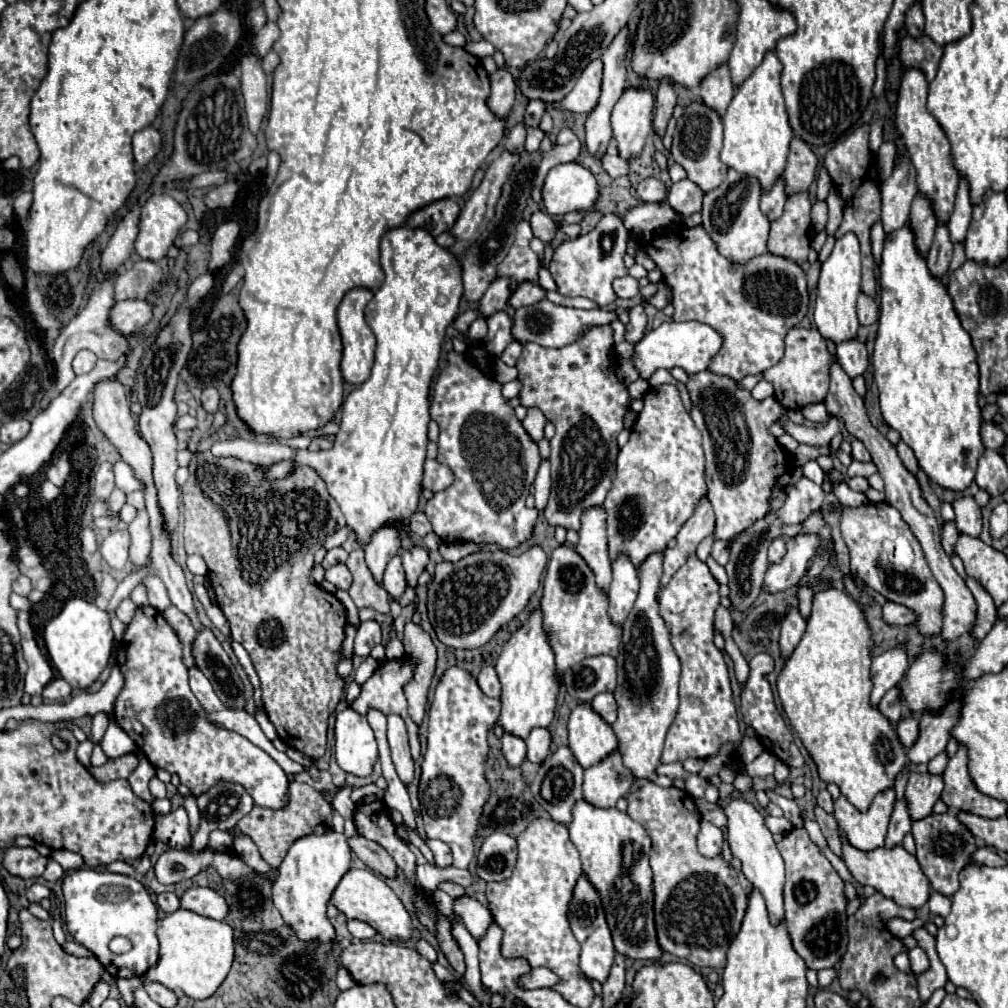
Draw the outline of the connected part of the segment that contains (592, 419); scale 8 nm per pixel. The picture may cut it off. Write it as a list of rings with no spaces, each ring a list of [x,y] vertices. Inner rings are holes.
[[[610,325],[592,327],[586,335],[562,349],[544,349],[536,343],[526,343],[522,347],[522,355],[516,363],[518,381],[522,389],[518,393],[520,405],[530,409],[536,407],[544,413],[544,417],[554,423],[556,435],[550,441],[550,467],[552,467],[552,491],[548,507],[544,509],[544,517],[552,527],[564,529],[580,529],[580,517],[590,507],[600,507],[606,499],[606,493],[612,487],[616,477],[616,455],[618,443],[616,437],[624,429],[624,413],[630,409],[628,389],[616,377],[616,359],[612,353],[614,337]]]

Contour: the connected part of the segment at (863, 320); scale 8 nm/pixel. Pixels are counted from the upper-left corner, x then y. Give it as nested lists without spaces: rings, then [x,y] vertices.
[[[860,293],[860,297],[858,297],[856,311],[858,311],[860,325],[872,325],[874,321],[878,321],[878,305],[872,297],[868,297],[864,293]]]

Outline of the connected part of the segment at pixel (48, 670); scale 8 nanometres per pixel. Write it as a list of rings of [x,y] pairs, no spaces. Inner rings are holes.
[[[20,611],[18,613],[18,629],[20,629],[20,637],[22,637],[24,659],[28,663],[24,691],[28,695],[40,695],[42,689],[52,679],[52,667],[46,661],[46,657],[40,653],[40,649],[38,649],[38,645],[34,641],[34,633],[32,633],[32,627],[30,627],[28,613],[26,611]]]

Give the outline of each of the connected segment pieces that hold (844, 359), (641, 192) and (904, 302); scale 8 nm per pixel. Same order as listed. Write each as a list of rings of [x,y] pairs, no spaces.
[[[844,341],[844,345],[836,345],[836,361],[850,379],[864,375],[868,367],[866,345],[860,341]]]
[[[650,177],[650,179],[640,181],[638,187],[636,187],[636,193],[638,193],[638,197],[640,197],[642,201],[646,201],[646,203],[660,203],[660,201],[666,199],[666,187],[664,187],[664,183],[662,183],[660,179],[656,179],[656,177]]]
[[[908,225],[904,229],[898,229],[896,233],[892,233],[890,239],[884,241],[884,253],[882,253],[882,265],[880,265],[880,321],[878,321],[878,337],[874,343],[874,355],[872,355],[872,367],[874,367],[874,381],[878,385],[878,393],[880,393],[880,411],[882,417],[886,421],[886,425],[890,429],[896,429],[902,437],[902,441],[914,451],[918,465],[922,467],[922,471],[928,475],[928,479],[932,483],[936,483],[942,489],[948,491],[966,491],[970,487],[970,483],[974,481],[974,473],[976,473],[976,465],[978,459],[984,453],[984,443],[980,439],[980,427],[982,427],[982,417],[980,417],[980,407],[978,407],[978,363],[976,363],[976,353],[972,347],[972,341],[968,337],[968,333],[962,329],[960,319],[956,317],[952,299],[944,287],[944,283],[940,279],[934,279],[926,267],[926,259],[922,259],[916,253],[914,247],[914,237],[912,231],[908,229]]]

